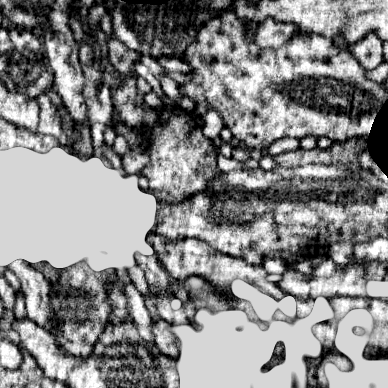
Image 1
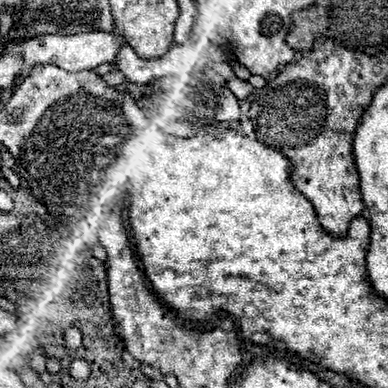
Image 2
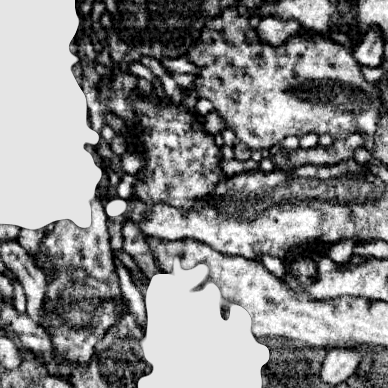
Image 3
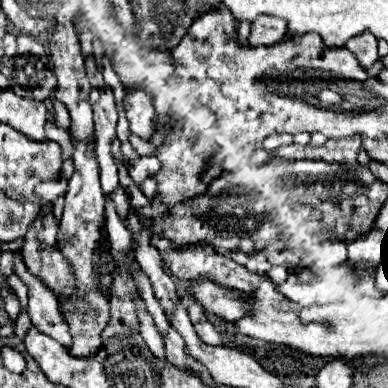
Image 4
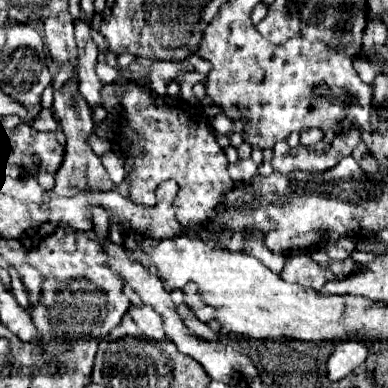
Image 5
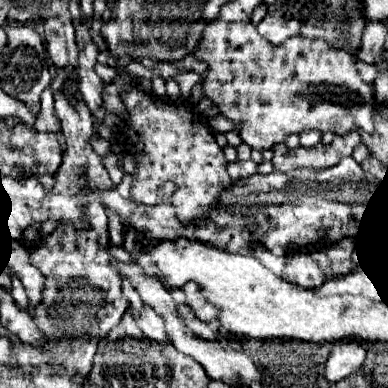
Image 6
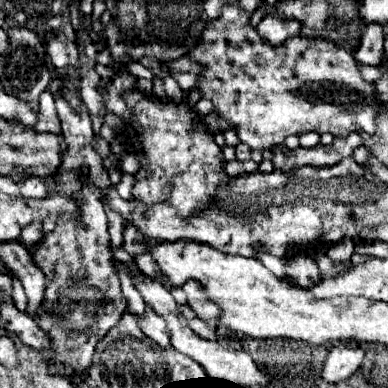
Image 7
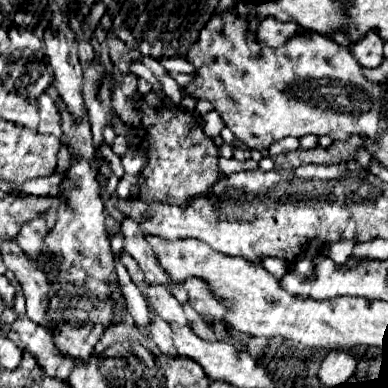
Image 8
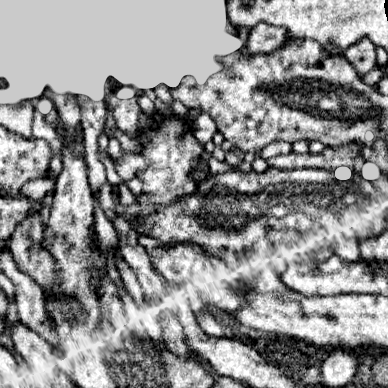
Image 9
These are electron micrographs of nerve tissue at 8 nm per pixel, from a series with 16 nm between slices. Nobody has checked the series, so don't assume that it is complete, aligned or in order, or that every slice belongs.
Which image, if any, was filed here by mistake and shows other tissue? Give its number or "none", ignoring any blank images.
2

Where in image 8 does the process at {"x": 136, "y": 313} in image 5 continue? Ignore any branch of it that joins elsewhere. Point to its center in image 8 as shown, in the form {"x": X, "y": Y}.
{"x": 162, "y": 335}

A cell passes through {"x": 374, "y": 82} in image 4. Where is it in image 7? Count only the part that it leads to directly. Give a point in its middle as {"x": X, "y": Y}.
{"x": 268, "y": 92}

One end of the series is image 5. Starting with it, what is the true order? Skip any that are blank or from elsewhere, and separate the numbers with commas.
5, 6, 7, 3, 8, 1, 9, 4

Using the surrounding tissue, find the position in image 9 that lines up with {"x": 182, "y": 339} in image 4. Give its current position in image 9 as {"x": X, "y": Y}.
{"x": 184, "y": 330}

